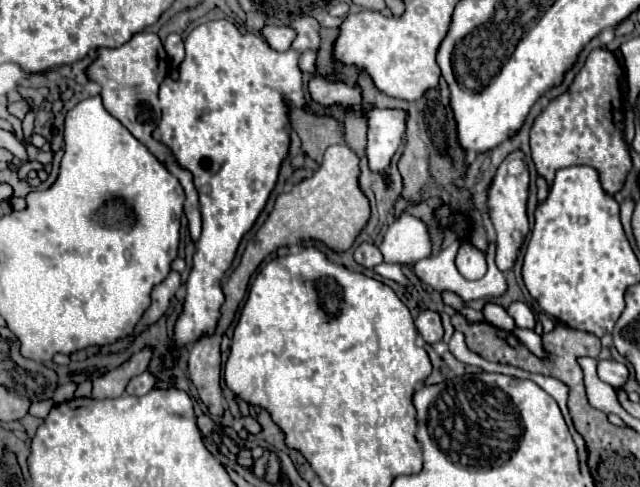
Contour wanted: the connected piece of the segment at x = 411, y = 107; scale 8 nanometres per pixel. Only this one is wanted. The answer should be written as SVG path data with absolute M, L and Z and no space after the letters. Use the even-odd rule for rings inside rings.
M361 72L359 74L359 80L357 80L359 88L361 88L361 98L363 98L363 104L361 104L361 110L349 110L345 114L345 136L347 136L347 144L361 156L365 152L365 134L367 134L367 112L371 108L401 108L401 110L407 110L409 112L409 128L417 130L417 148L405 148L399 162L397 162L397 168L401 172L401 178L403 178L403 190L399 194L399 200L395 202L395 208L393 208L393 214L395 218L401 216L403 210L407 210L409 206L415 206L415 204L421 204L425 202L427 198L431 196L443 196L443 200L455 210L455 212L463 212L463 214L469 214L471 220L473 220L473 236L475 236L475 244L477 248L483 252L487 248L487 234L485 234L485 228L483 228L483 218L481 218L481 212L475 208L475 204L471 204L471 198L467 198L461 188L457 188L455 180L457 178L465 178L467 174L467 152L457 144L457 124L455 124L455 118L453 118L453 112L449 108L449 102L443 104L439 92L427 92L427 96L421 100L421 112L419 112L419 106L417 102L405 102L405 100L389 100L389 96L383 96L379 94L373 84L371 84L371 78Z

